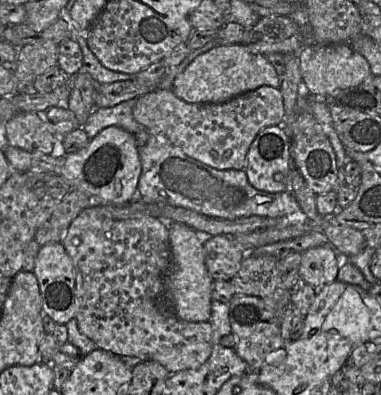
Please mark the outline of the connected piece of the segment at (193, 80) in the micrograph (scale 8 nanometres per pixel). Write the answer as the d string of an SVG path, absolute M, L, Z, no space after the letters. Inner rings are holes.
M248 44L216 47L199 55L173 81L171 91L190 104L215 104L229 101L262 86L280 89L281 77L268 62L267 56L252 52Z

